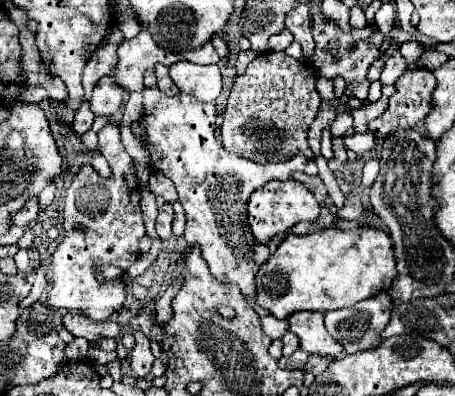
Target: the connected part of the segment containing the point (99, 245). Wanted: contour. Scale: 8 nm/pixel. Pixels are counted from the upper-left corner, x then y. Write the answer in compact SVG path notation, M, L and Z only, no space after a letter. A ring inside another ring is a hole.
M106 125L98 137L100 153L110 163L112 177L102 179L94 169L82 167L68 187L64 201L64 241L52 255L54 283L48 293L48 305L58 309L78 309L92 321L108 321L126 301L122 275L138 259L138 241L146 235L146 229L140 211L138 181L130 167L132 157L122 145L120 127ZM94 265L100 265L100 273L106 277L104 283L98 283L92 271Z

